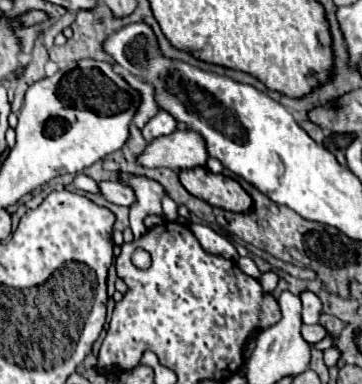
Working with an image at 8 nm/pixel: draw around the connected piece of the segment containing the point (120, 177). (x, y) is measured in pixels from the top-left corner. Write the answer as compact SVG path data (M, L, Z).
M117 174L117 182L123 186L129 186L135 194L135 202L131 204L131 230L135 238L141 238L147 228L143 220L147 216L159 216L165 220L163 208L161 208L161 198L165 190L161 190L159 182L153 182L151 178L141 178L137 174Z

